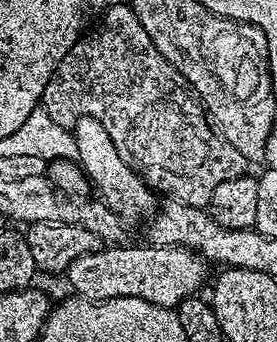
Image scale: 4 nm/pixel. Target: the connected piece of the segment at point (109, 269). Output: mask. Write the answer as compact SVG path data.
M153 243L146 245L122 245L117 247L101 247L94 253L86 253L76 259L64 272L65 279L70 280L70 285L75 294L85 297L87 301L107 301L113 297L131 297L144 299L156 307L174 309L185 297L193 297L199 292L202 280L206 277L207 262L199 257L192 249L184 249L180 245L157 246Z

